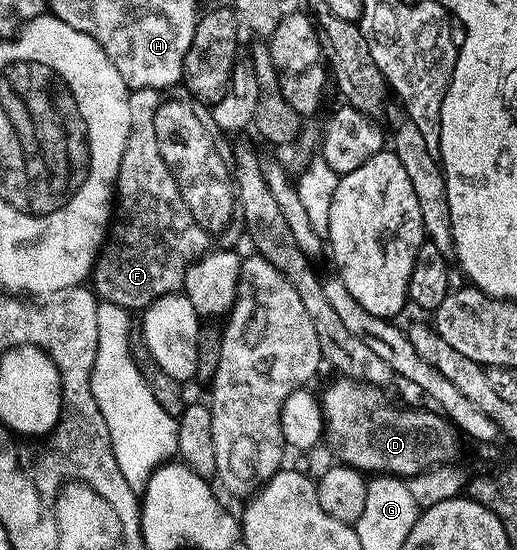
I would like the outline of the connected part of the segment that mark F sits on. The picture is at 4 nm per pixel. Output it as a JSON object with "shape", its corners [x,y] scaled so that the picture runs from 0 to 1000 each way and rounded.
{"shape":[[[257,162],[248,171],[251,187],[251,245],[236,282],[232,309],[224,320],[221,345],[221,400],[213,409],[213,429],[197,447],[174,498],[174,518],[193,547],[211,547],[250,565],[277,564],[298,544],[319,540],[323,533],[342,531],[354,520],[356,495],[381,467],[404,458],[398,431],[371,409],[344,347],[317,315],[313,293],[302,275],[298,238],[294,238],[294,195],[306,187],[313,162]]]}

